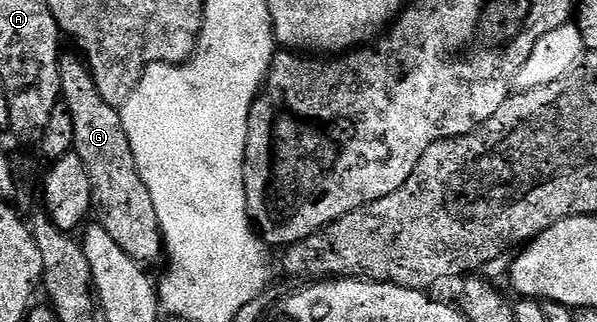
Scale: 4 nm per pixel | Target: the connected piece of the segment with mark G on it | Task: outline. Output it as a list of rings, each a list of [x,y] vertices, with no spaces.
[[[63,55],[59,61],[61,103],[72,110],[72,126],[76,129],[74,152],[88,170],[90,184],[94,188],[93,203],[97,211],[98,208],[102,211],[100,223],[119,243],[124,254],[140,265],[151,266],[164,256],[162,227],[160,218],[156,218],[152,194],[148,194],[148,186],[144,186],[144,178],[140,178],[121,111],[108,106],[108,102],[100,98],[100,90],[96,90],[96,82],[83,57],[73,55]]]

